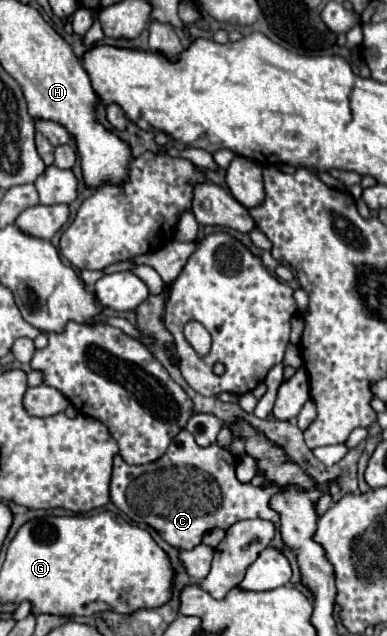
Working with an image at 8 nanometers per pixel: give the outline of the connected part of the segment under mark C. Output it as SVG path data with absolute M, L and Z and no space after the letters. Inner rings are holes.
M182 429L170 443L168 451L146 465L128 465L120 455L114 457L114 471L112 471L112 485L110 485L110 497L112 503L126 513L132 521L140 523L144 521L152 529L158 531L158 535L170 543L172 547L184 551L184 549L194 549L196 545L202 543L204 533L208 533L214 527L228 529L238 521L244 519L268 519L272 523L278 523L278 513L270 509L268 501L274 493L278 493L278 487L254 487L250 483L240 483L234 475L236 459L222 447L210 445L210 447L200 447L192 433Z

